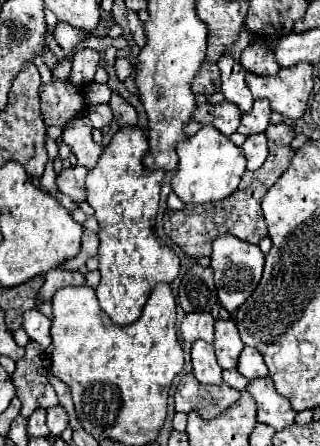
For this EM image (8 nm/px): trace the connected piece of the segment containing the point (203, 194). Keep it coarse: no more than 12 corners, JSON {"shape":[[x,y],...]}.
{"shape":[[212,125],[176,145],[172,191],[184,205],[232,195],[242,149]]}

